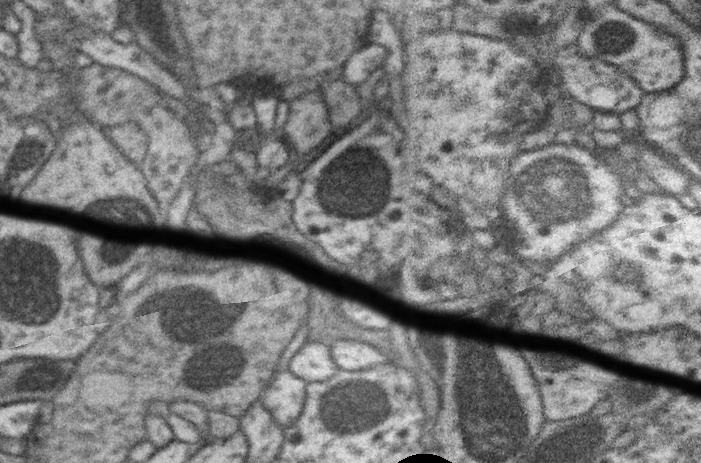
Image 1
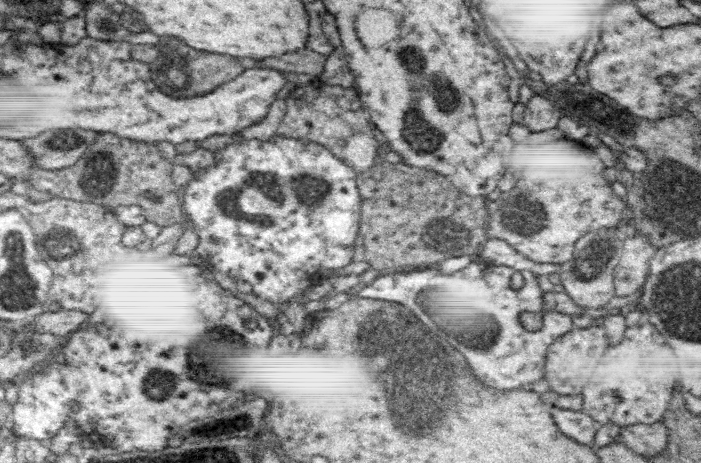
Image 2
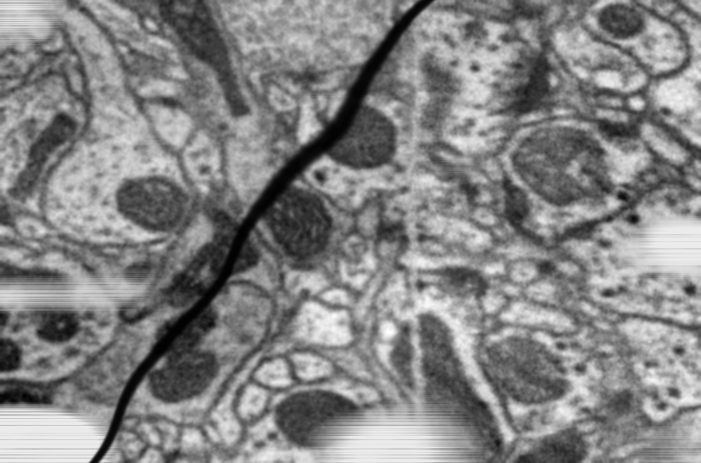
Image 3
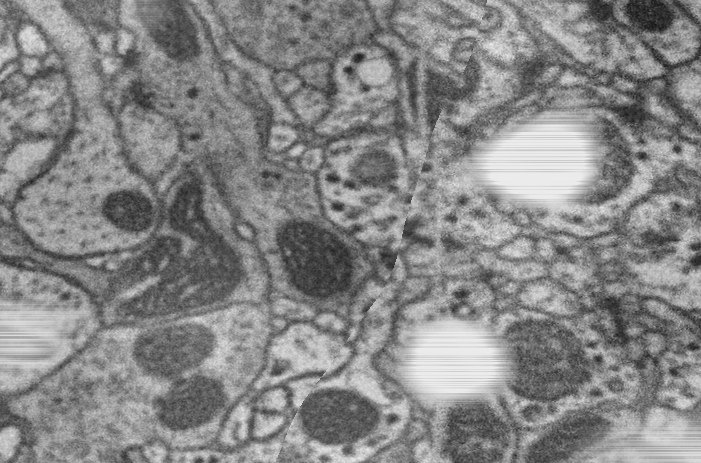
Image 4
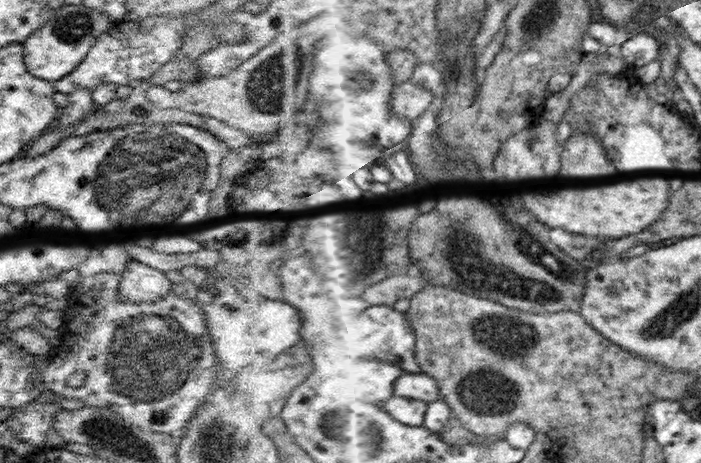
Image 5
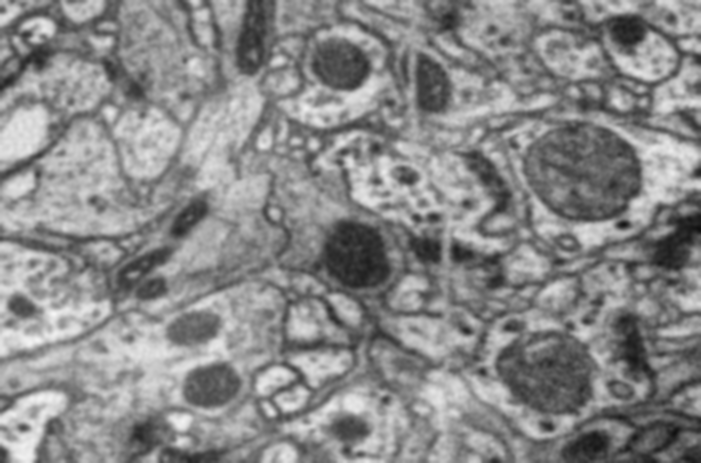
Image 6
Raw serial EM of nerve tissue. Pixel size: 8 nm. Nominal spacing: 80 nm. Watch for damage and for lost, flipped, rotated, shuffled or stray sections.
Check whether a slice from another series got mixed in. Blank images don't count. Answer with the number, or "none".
2

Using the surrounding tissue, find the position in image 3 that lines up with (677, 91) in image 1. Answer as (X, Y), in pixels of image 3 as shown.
(684, 77)

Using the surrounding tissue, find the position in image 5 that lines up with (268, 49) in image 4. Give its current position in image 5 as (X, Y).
(441, 44)

